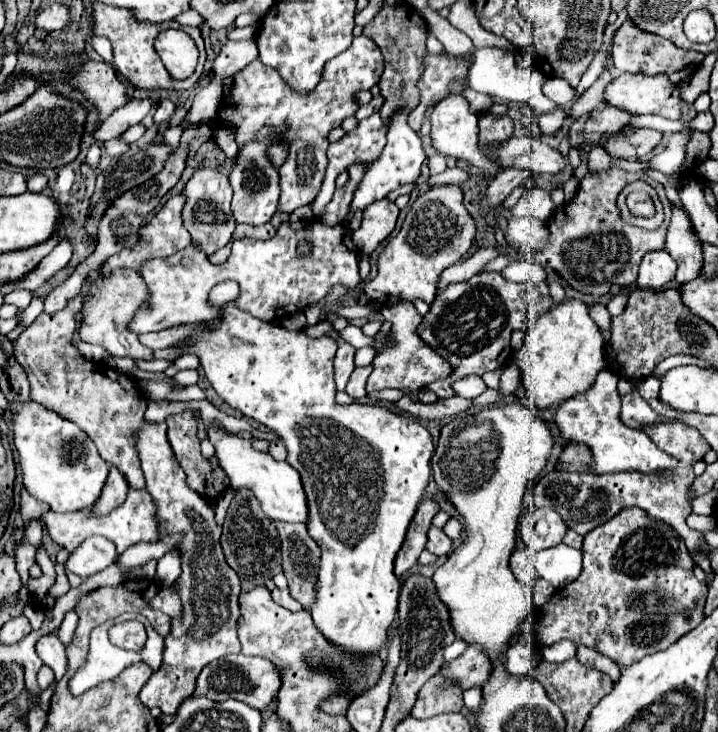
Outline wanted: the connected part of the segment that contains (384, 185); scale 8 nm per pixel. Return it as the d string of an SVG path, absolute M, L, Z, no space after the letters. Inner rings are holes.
M404 112L396 114L396 116L390 120L390 124L388 124L388 134L386 134L388 142L386 142L386 146L384 146L380 158L378 158L374 164L370 164L370 168L366 170L366 174L364 174L364 178L362 178L362 182L360 182L360 186L356 188L356 194L354 194L354 200L352 200L352 210L354 210L354 208L364 210L364 208L370 206L372 202L386 198L386 194L388 194L390 190L396 190L398 186L404 186L404 184L408 184L408 182L414 182L414 180L420 176L422 162L426 160L426 152L424 152L424 148L422 148L420 136L408 126L406 120L408 120L408 116L406 116Z

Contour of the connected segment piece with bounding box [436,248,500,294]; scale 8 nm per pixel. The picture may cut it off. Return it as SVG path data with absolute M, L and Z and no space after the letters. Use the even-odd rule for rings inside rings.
M480 248L480 250L478 250L474 256L470 256L468 260L458 262L458 264L446 268L446 270L440 274L438 284L436 284L438 294L442 294L442 292L444 292L450 284L454 284L454 282L466 282L466 280L470 280L478 270L482 270L484 264L488 264L488 262L490 262L492 258L496 258L498 254L500 254L498 248Z

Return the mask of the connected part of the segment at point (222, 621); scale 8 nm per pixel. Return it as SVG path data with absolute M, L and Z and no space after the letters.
M144 422L138 432L136 448L146 478L146 490L156 506L160 534L158 540L164 540L166 536L178 532L184 534L176 544L182 556L182 574L174 584L182 600L182 616L172 618L172 626L166 636L162 668L152 674L152 678L140 692L140 700L144 702L144 706L158 706L164 714L174 714L176 706L180 706L180 702L194 692L196 678L208 662L240 652L240 642L236 636L236 620L240 614L240 578L224 560L224 552L220 546L222 530L214 520L212 506L204 502L200 494L192 494L192 490L188 490L184 472L172 458L172 448L166 440L166 426Z

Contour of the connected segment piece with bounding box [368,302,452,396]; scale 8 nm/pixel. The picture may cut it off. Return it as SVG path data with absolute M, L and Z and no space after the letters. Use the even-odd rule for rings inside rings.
M412 302L384 306L380 312L392 324L392 330L396 330L396 346L392 346L392 350L382 350L374 358L372 362L374 370L368 378L368 388L376 388L376 390L400 388L406 396L410 396L412 392L420 392L422 388L426 388L430 382L444 380L450 376L452 366L416 334L416 326L422 322L422 314L418 314Z

